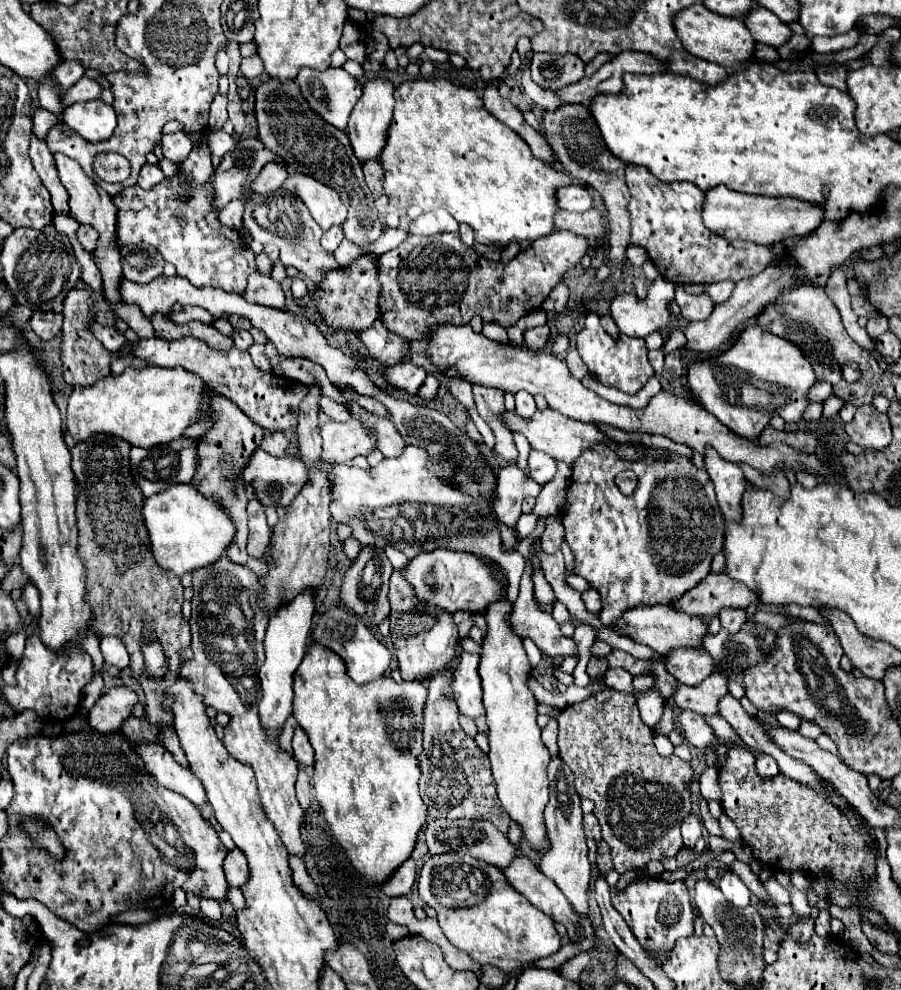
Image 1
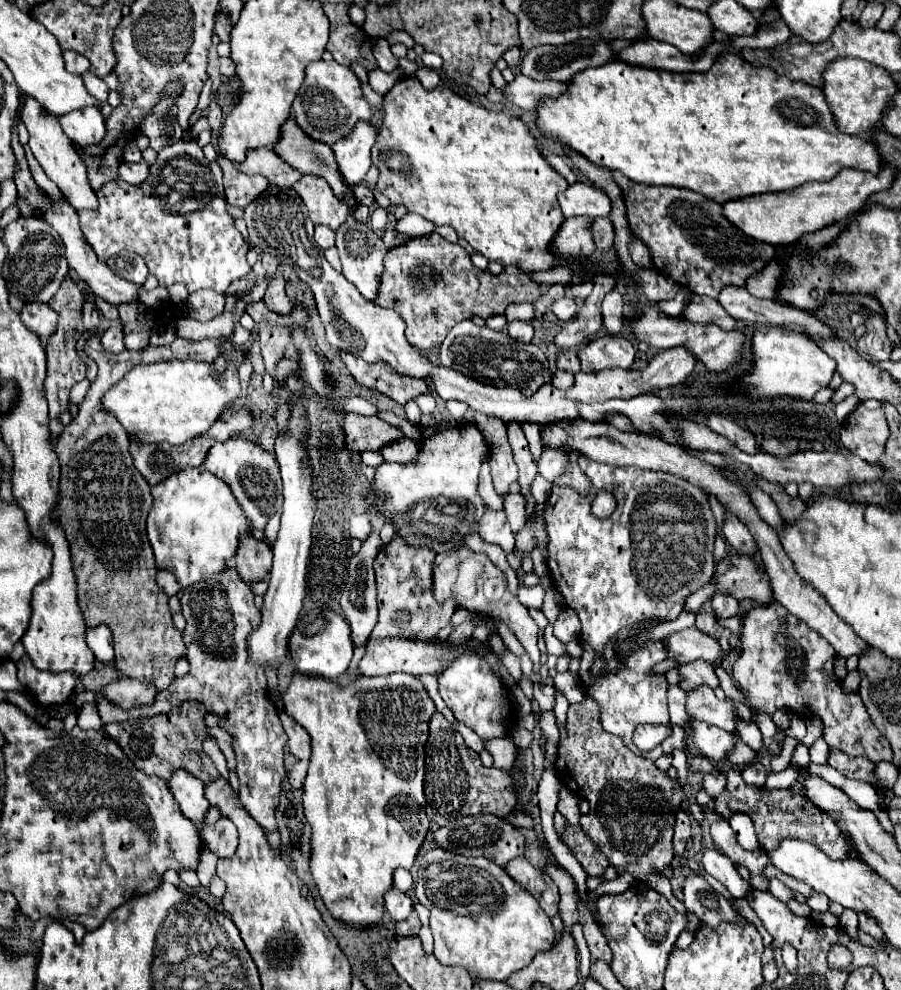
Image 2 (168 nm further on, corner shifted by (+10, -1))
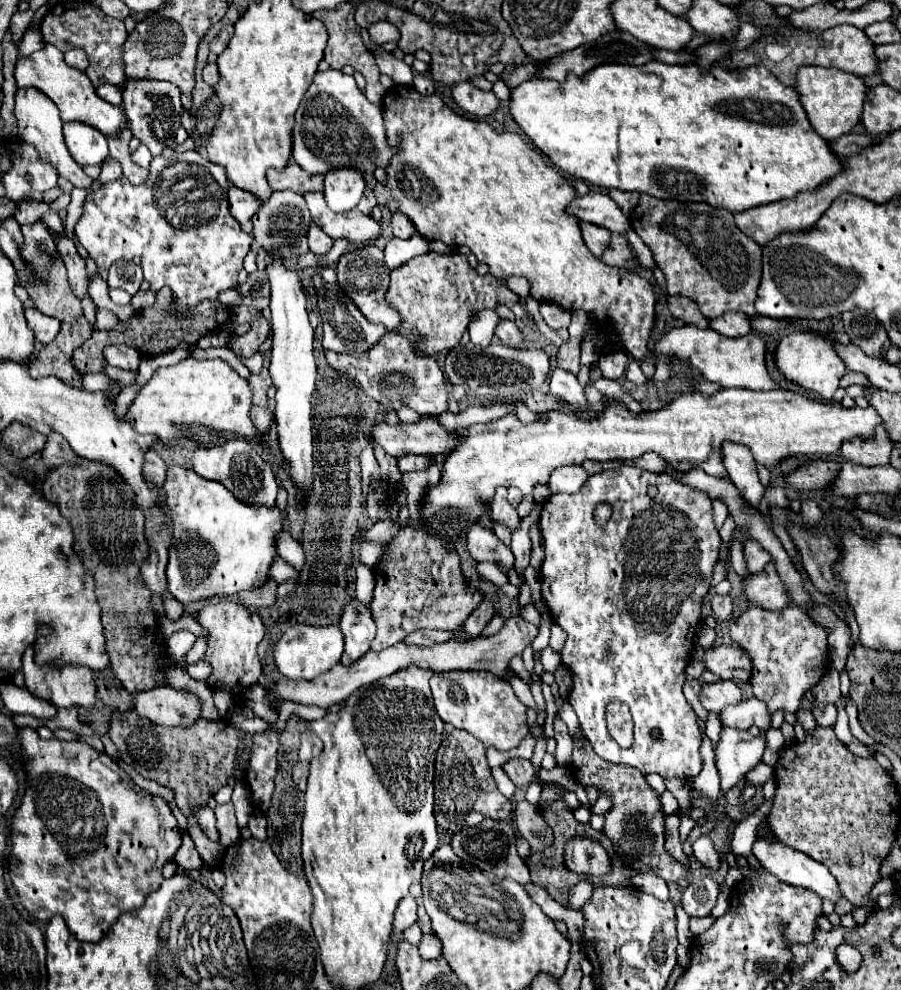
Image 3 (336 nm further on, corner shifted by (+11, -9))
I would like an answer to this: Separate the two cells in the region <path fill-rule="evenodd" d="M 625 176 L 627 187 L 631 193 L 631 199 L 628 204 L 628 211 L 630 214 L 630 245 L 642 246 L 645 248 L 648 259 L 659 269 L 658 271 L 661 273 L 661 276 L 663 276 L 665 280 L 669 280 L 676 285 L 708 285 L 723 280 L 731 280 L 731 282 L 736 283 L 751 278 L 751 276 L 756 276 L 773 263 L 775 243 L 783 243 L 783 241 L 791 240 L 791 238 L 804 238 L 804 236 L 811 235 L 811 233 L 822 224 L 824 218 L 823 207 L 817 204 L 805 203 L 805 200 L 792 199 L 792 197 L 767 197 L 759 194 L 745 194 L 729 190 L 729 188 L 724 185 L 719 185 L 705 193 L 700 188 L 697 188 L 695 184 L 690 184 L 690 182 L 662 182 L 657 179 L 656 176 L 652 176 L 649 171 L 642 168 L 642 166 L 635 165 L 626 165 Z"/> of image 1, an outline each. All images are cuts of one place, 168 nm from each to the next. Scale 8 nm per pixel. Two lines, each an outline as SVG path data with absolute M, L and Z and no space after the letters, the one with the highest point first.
M626 165L626 183L631 193L628 204L630 214L630 245L645 248L648 259L659 269L661 276L676 285L714 284L723 280L738 282L760 274L774 261L774 245L761 245L744 241L729 241L714 235L702 219L702 205L706 193L686 181L662 182L642 166Z
M719 185L706 192L702 205L702 219L710 232L729 241L774 245L791 238L804 238L811 235L822 224L823 207L805 203L805 200L792 197L767 197L734 192Z

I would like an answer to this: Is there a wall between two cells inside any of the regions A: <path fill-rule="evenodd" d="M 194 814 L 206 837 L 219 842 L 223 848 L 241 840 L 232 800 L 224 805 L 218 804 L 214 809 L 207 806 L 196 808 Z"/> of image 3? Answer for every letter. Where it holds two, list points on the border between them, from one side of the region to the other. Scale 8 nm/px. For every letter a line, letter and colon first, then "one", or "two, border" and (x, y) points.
A: two, border (213, 809), (216, 825), (219, 841)

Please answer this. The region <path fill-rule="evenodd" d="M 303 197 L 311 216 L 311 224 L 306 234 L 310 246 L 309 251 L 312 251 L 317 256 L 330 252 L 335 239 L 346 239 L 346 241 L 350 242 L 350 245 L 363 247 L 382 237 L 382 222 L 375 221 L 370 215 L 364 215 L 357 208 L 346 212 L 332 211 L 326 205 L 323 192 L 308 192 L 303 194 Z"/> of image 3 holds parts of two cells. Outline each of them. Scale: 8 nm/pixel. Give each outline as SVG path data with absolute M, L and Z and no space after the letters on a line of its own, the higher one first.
M308 192L303 197L311 222L332 239L346 239L350 245L363 247L382 237L382 222L364 215L357 208L346 212L332 211L326 205L323 192Z
M311 222L308 227L306 237L308 238L308 245L310 246L309 251L312 251L317 256L330 252L335 241L326 235L320 227L317 227L314 222Z

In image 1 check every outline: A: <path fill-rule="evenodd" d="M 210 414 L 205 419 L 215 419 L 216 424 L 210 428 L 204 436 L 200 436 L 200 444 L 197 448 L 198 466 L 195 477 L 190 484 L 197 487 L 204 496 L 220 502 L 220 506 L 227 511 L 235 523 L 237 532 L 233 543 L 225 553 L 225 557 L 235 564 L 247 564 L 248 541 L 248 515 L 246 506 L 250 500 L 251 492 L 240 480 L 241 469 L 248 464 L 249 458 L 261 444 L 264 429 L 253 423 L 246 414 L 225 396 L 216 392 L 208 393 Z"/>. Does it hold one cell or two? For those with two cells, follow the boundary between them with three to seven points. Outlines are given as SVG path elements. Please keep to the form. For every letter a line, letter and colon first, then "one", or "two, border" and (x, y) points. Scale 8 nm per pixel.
A: one

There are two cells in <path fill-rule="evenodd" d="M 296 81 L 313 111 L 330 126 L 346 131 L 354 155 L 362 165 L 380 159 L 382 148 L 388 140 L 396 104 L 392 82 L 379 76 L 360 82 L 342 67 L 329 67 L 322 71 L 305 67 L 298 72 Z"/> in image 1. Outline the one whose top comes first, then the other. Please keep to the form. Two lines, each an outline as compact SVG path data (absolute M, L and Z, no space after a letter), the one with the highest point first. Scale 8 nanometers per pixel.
M305 67L298 72L296 81L303 98L313 111L317 112L330 126L346 131L353 107L362 96L363 82L355 79L342 67L329 67L327 70L322 71Z
M379 76L371 80L364 80L362 85L362 96L353 107L350 114L346 133L349 137L351 147L357 160L365 165L365 162L380 159L382 148L388 140L388 132L394 115L394 84Z

